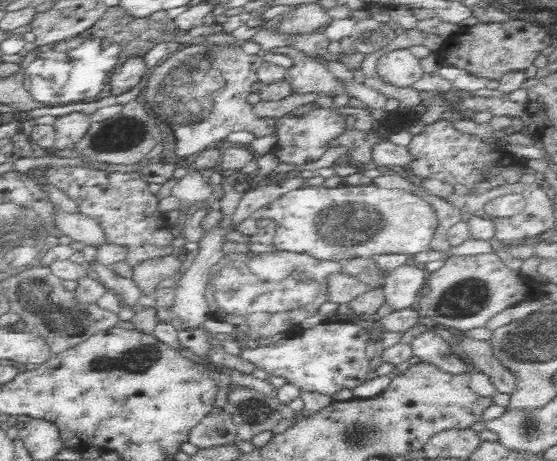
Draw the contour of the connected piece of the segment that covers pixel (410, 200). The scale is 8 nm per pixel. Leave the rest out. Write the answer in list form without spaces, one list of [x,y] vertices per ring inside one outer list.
[[[375,184],[301,187],[259,208],[234,230],[252,238],[257,234],[257,222],[264,219],[277,224],[272,241],[275,251],[307,254],[332,261],[359,256],[371,258],[379,254],[413,257],[431,249],[431,241],[439,226],[435,208],[429,202],[407,190],[386,190]]]

